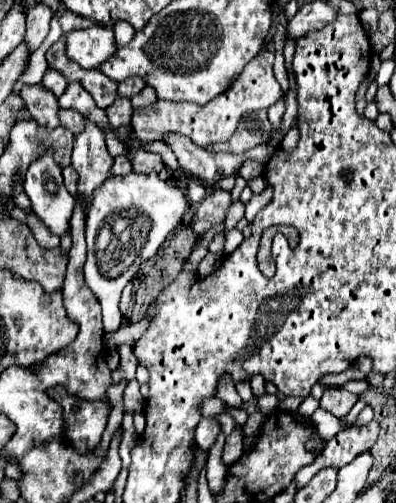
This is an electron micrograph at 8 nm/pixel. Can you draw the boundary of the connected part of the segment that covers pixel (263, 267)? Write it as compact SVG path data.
M270 227L262 233L262 239L260 239L260 247L258 247L257 262L258 269L266 275L266 277L272 277L274 275L274 259L272 259L272 253L270 253L270 245L272 245L272 237L274 233L278 233L276 227Z

